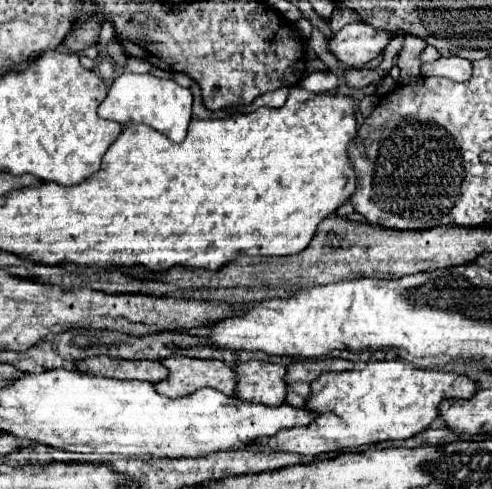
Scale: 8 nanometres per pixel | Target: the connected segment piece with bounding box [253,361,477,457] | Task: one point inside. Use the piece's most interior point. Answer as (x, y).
(388, 399)

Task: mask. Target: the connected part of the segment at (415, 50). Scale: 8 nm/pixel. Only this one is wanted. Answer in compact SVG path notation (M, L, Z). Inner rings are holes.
M415 35L405 37L405 47L397 57L397 65L401 69L399 83L413 83L419 79L419 67L421 67L419 55L425 47L427 43L421 37L415 37Z

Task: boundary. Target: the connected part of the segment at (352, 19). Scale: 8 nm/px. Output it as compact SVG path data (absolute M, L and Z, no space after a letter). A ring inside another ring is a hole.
M337 7L331 15L331 29L337 31L337 29L343 29L347 23L357 23L357 21L361 21L361 17L355 11L345 9L345 7Z

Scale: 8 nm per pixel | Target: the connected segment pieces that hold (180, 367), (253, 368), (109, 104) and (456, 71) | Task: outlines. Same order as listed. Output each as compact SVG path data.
M169 355L161 359L161 363L169 369L167 379L155 383L155 389L161 395L187 397L203 387L217 389L227 397L233 397L235 393L235 373L223 361Z
M247 361L235 365L237 393L241 401L257 401L263 405L283 405L287 385L283 381L285 367L269 361Z
M125 71L113 81L107 99L99 105L99 117L117 121L123 127L131 123L143 123L163 133L171 141L181 143L187 135L187 127L191 121L191 103L193 103L191 91L177 85L171 79L159 79L153 75L135 75Z
M439 57L435 63L423 65L421 75L441 75L453 81L465 82L472 76L472 65L467 59L461 57Z

